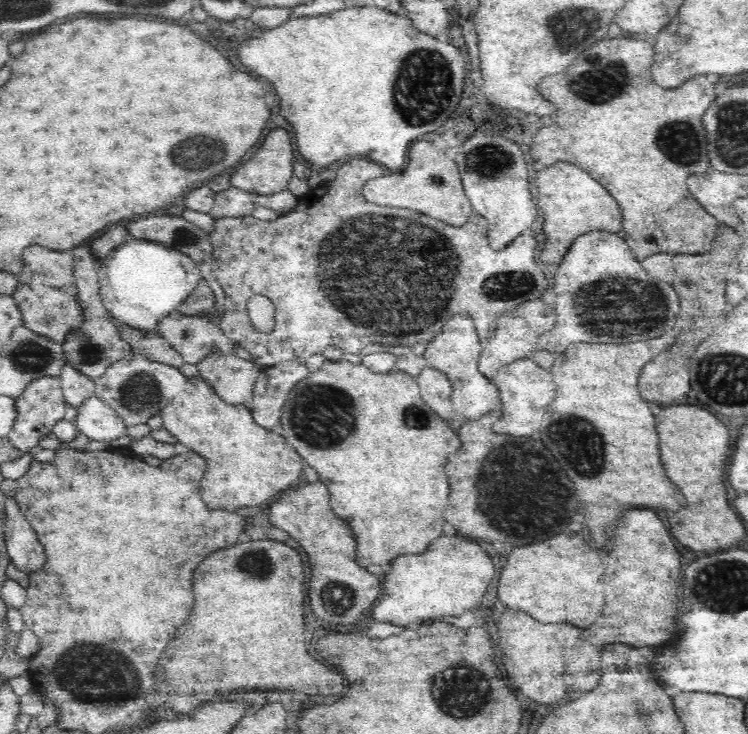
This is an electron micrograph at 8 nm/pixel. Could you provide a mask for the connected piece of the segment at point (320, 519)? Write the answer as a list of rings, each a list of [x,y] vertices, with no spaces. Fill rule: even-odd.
[[[320,482],[293,487],[282,492],[284,496],[272,504],[270,520],[276,528],[286,530],[296,538],[308,555],[312,578],[308,596],[314,614],[334,624],[352,624],[360,614],[370,608],[382,594],[382,578],[356,564],[356,540],[352,528],[338,518],[330,508],[328,488]],[[322,528],[322,534],[320,534]]]

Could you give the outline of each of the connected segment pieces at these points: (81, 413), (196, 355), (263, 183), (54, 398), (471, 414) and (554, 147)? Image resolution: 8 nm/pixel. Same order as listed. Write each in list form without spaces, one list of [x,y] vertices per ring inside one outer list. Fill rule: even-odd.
[[[96,395],[90,396],[78,408],[75,421],[79,432],[92,440],[124,442],[127,424],[106,401]]]
[[[174,309],[156,324],[156,332],[169,340],[176,352],[182,355],[184,363],[197,366],[212,348],[237,348],[241,356],[253,358],[244,348],[230,340],[218,324],[210,319],[183,315]]]
[[[282,128],[272,130],[251,159],[234,168],[230,176],[231,186],[266,196],[282,192],[289,188],[290,179],[293,177],[292,162],[294,162],[294,152],[292,152],[290,134]]]
[[[40,376],[30,382],[24,392],[14,400],[16,405],[16,420],[9,432],[11,443],[20,450],[27,452],[38,445],[38,440],[53,432],[53,426],[58,420],[64,419],[66,404],[59,376]]]
[[[454,316],[443,326],[444,330],[427,343],[425,356],[427,366],[441,370],[452,382],[451,396],[454,410],[464,419],[476,420],[490,411],[502,408],[499,388],[492,384],[491,379],[484,376],[479,369],[479,358],[482,340],[474,328],[470,316]]]
[[[604,38],[590,50],[582,52],[582,56],[578,56],[566,72],[542,78],[538,84],[539,93],[558,108],[553,116],[553,123],[542,127],[535,134],[529,150],[537,162],[537,167],[549,167],[564,160],[582,168],[584,172],[594,176],[594,180],[608,188],[608,192],[622,208],[626,240],[633,256],[638,256],[639,261],[656,252],[673,255],[693,253],[694,256],[698,256],[698,252],[710,252],[713,250],[718,229],[718,220],[710,216],[706,208],[702,208],[686,188],[688,176],[696,172],[706,172],[710,168],[708,140],[706,128],[702,126],[702,116],[708,110],[710,102],[716,98],[714,84],[710,84],[706,76],[700,75],[690,78],[686,84],[674,90],[664,90],[652,82],[652,58],[654,48],[644,40]]]

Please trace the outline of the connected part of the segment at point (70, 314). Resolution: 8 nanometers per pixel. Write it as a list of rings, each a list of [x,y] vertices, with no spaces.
[[[42,246],[24,250],[24,264],[18,284],[12,293],[22,311],[23,325],[30,331],[63,345],[70,334],[80,330],[85,322],[85,308],[78,299],[75,283],[74,260],[70,252],[52,252]]]

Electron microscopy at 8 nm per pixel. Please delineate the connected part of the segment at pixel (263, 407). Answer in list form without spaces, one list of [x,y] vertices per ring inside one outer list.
[[[297,361],[265,366],[256,379],[250,402],[254,420],[270,430],[280,424],[281,412],[288,395],[308,375],[306,364]]]

